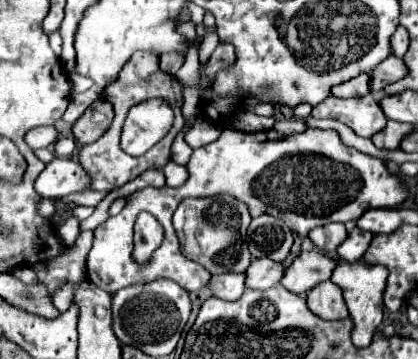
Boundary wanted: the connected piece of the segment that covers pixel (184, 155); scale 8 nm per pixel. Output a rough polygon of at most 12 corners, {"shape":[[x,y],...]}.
{"shape":[[195,120],[189,121],[175,137],[171,160],[186,165],[193,149],[184,136]]}

